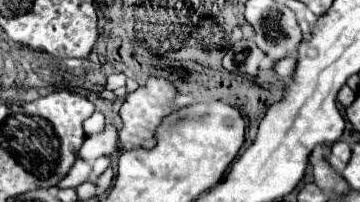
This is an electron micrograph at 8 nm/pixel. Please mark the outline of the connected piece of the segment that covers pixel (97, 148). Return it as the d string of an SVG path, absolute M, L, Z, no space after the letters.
M106 125L106 129L100 135L92 135L82 143L78 159L92 163L94 159L98 159L102 155L110 155L116 149L116 139L118 139L116 127Z

